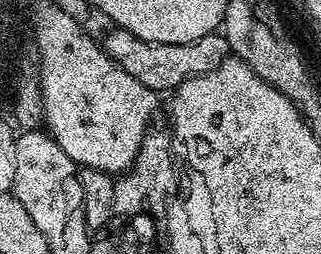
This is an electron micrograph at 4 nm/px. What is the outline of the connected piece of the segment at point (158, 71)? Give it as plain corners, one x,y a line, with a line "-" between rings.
114,27
112,31
105,36
105,44
103,43
105,55
122,71
158,94
164,94
165,91
168,93
178,88
185,80
193,79
194,76
212,73
217,70
213,68
220,66
221,59
225,55
229,56
231,52
229,41
221,34
210,34
192,40
189,44
152,44
125,31
124,28

